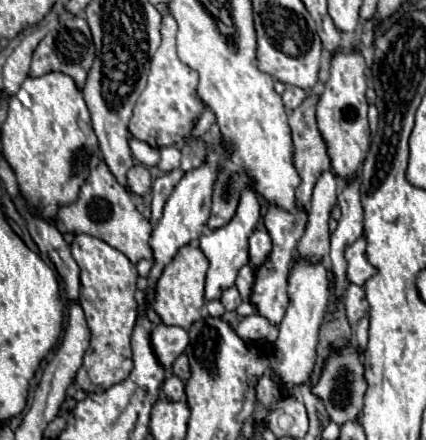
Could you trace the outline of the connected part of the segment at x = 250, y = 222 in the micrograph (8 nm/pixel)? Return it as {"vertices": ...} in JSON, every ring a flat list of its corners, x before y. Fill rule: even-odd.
{"vertices":[[246,187,240,197,240,205,234,219,226,227,220,227,200,239,200,249,210,261,208,275,206,275,206,295,204,295,208,301,220,299,222,291,234,285,240,267,248,263,248,237,254,231,258,219,260,219,260,199,252,187]]}

